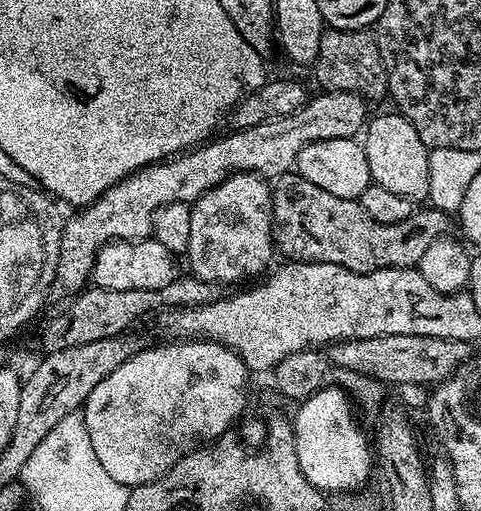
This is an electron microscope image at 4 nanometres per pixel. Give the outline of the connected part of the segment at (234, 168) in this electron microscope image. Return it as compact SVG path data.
M323 91L318 95L322 96L311 95L306 105L292 114L260 126L235 128L227 131L227 136L219 135L171 159L147 164L138 172L125 176L91 204L77 209L73 213L75 216L71 220L69 217L62 226L57 287L62 287L66 294L81 292L91 279L100 249L111 240L133 242L147 239L154 231L154 215L160 206L168 206L172 202L191 205L205 192L212 190L212 186L237 172L255 172L263 178L287 175L297 165L298 155L304 146L332 138L354 138L366 128L368 104L363 97L355 92Z

